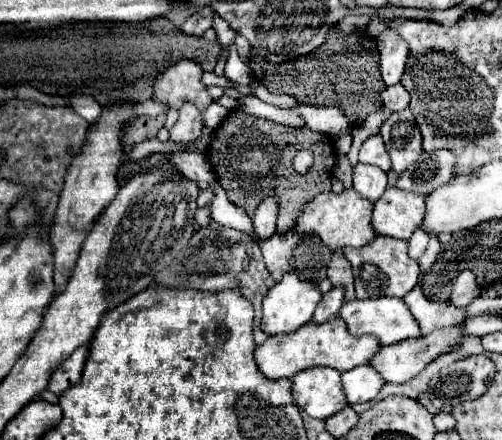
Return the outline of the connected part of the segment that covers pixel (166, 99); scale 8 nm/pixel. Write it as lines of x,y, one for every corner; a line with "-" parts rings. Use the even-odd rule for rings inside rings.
182,59
154,81
154,97
170,109
180,109
184,103
194,103
202,113
212,103
212,97
202,83
202,73
204,69
196,61

